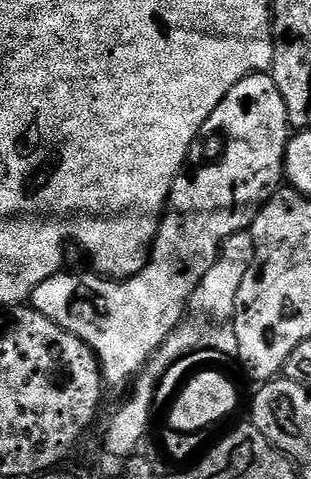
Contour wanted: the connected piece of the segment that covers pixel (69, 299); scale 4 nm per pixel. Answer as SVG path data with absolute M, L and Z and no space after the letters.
M271 74L251 75L238 81L238 85L226 93L218 109L210 113L188 150L187 164L170 189L168 205L160 220L160 230L150 244L150 254L144 268L123 281L95 273L57 273L34 289L30 306L57 323L63 331L78 337L96 354L100 360L100 373L109 388L124 387L128 382L129 386L148 366L156 350L181 326L180 318L184 310L189 310L192 294L199 289L202 277L210 273L224 242L240 231L248 231L261 207L281 190L285 182L284 154L289 138L286 101L282 101L282 93L278 93L278 85L272 80Z

